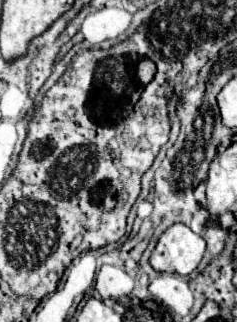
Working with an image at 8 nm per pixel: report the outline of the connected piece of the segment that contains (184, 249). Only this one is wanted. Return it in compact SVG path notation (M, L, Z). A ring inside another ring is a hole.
M174 223L160 235L150 255L150 265L156 271L190 275L198 267L204 249L206 243L200 235L192 233L190 227L182 223Z

